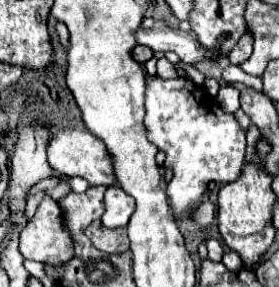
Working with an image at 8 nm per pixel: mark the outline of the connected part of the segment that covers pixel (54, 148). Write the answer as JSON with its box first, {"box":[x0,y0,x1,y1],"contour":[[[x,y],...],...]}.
{"box":[47,130,115,186],"contour":[[[59,130],[57,134],[53,134],[47,146],[47,160],[55,172],[65,174],[65,176],[81,176],[91,186],[115,184],[115,174],[113,174],[109,152],[105,150],[103,142],[87,130]]]}

